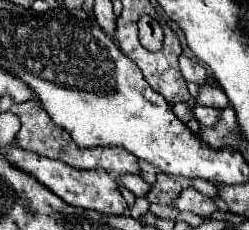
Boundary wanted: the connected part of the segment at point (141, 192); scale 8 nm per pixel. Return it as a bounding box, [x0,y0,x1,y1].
[120,175,150,197]

